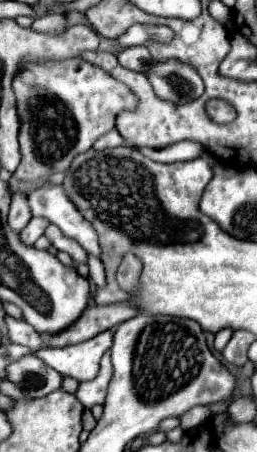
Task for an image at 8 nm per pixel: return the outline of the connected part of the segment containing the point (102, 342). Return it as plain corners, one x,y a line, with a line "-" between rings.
107,330
81,344
71,344
63,348
43,348
37,352
37,356
47,366
55,368
61,376
71,376
83,382
83,380
93,380
97,376
99,360
103,352
109,350
111,342
113,342
113,334

